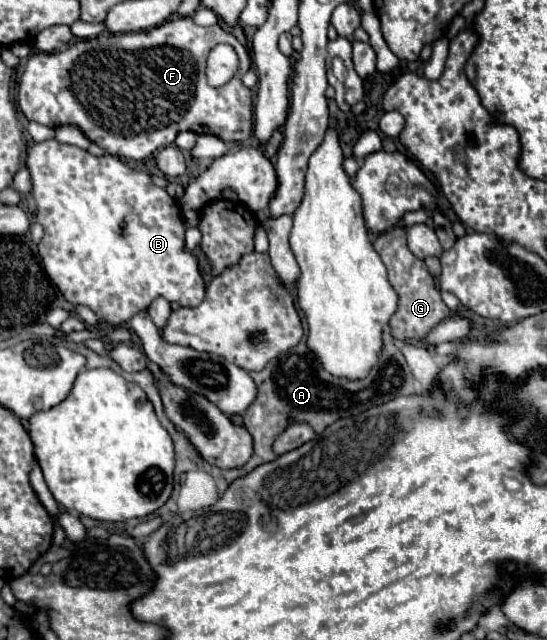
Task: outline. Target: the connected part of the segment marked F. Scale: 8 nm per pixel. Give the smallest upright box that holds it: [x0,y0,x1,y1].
[17,17,253,159]

